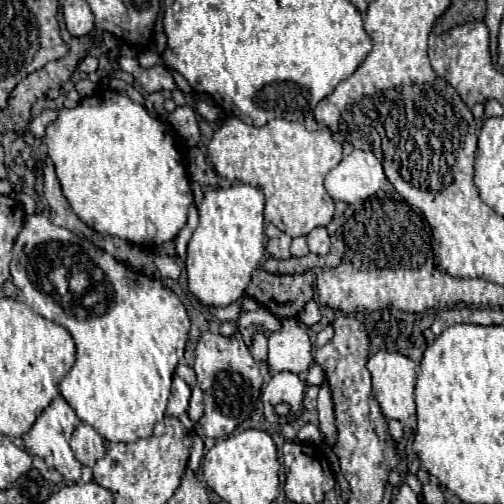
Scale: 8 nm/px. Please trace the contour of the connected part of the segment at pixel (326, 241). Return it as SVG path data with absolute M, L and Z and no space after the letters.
M314 228L306 236L306 240L308 240L310 252L314 252L314 254L326 254L330 250L330 236L328 236L326 228Z

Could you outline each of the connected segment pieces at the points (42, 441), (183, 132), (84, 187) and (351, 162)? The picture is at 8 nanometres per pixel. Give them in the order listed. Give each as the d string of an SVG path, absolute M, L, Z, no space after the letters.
M56 396L56 398L50 402L50 406L48 406L48 408L38 416L38 420L34 422L34 426L32 426L30 432L28 432L28 438L22 436L26 452L28 452L30 456L42 458L42 460L48 464L48 468L56 468L56 470L64 476L64 480L66 480L68 484L78 482L78 480L80 480L80 470L82 470L82 464L74 458L74 452L70 450L70 444L68 444L68 442L70 442L70 436L72 436L72 432L76 430L78 424L80 424L80 420L78 420L76 412L70 408L70 404L68 404L62 396Z
M182 106L176 108L170 116L168 122L172 124L172 128L176 130L176 134L190 146L196 146L200 142L200 130L198 130L198 120L196 120L196 112L190 106Z
M102 90L100 96L84 98L76 108L58 110L58 118L48 124L48 156L56 166L62 192L74 214L100 234L118 236L136 246L154 248L176 238L186 224L192 202L190 180L177 142L166 126L152 118L142 104L132 102L114 90Z
M352 150L326 174L324 186L334 200L354 204L376 194L384 180L382 164L372 152Z

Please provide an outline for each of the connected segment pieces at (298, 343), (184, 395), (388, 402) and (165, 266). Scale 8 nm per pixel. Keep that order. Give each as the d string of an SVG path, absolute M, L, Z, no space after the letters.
M286 318L286 322L280 322L280 330L270 332L270 336L268 336L268 364L272 370L276 370L276 372L288 370L294 374L302 374L308 370L308 366L312 362L314 362L314 358L312 358L310 336L298 318Z
M174 374L174 380L172 380L172 394L170 394L166 412L168 412L170 416L186 414L186 410L188 410L188 400L190 400L190 386L188 386L180 376Z
M380 350L368 358L366 368L372 376L372 394L376 402L380 404L384 416L406 422L416 412L414 408L414 380L416 380L416 370L418 370L416 364L402 354Z
M158 254L158 256L156 256L156 268L158 268L158 272L162 274L162 278L178 280L178 276L180 276L180 266L176 264L174 258L170 258L170 256L166 256L166 254Z

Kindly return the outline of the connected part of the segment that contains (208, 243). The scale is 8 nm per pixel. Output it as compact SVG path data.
M248 184L216 188L204 194L198 208L200 222L188 242L188 290L204 306L228 306L242 298L252 272L264 256L264 194Z

